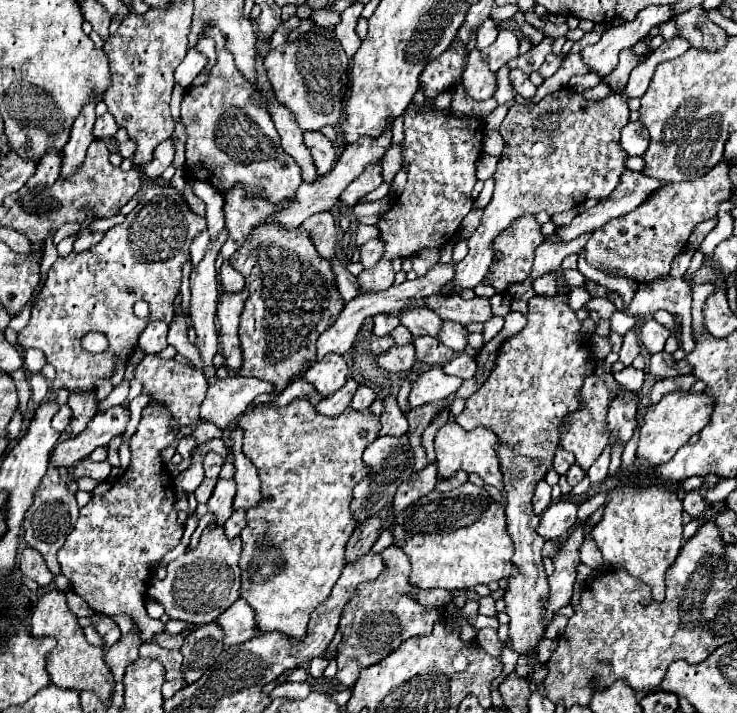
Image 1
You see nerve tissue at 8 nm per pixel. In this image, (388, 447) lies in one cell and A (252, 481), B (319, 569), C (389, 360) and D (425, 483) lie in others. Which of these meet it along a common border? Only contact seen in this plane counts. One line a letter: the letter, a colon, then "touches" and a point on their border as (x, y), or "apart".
A: apart
B: touches (362, 480)
C: apart
D: touches (398, 487)

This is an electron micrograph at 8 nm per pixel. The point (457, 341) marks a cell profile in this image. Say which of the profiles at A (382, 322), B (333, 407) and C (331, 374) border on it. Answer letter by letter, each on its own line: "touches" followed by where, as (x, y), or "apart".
A: apart
B: apart
C: apart

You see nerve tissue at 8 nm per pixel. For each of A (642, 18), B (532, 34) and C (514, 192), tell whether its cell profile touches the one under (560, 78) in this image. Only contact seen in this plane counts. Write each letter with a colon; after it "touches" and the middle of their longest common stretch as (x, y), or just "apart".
A: touches (585, 62)
B: apart
C: touches (547, 95)

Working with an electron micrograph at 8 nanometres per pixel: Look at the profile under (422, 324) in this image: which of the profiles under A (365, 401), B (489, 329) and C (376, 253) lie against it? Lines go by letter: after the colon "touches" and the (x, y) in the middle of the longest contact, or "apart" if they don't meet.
A: apart
B: apart
C: apart

